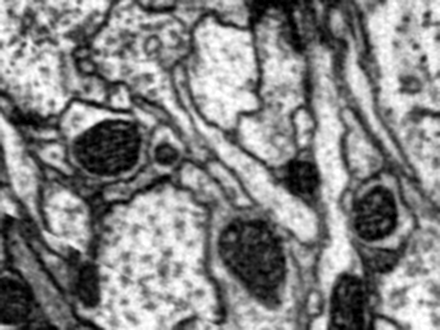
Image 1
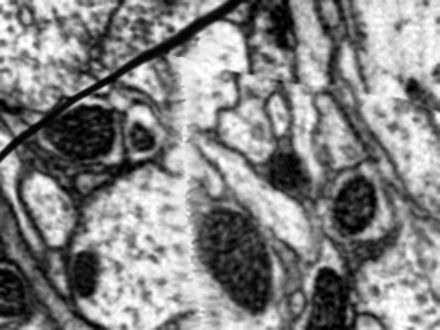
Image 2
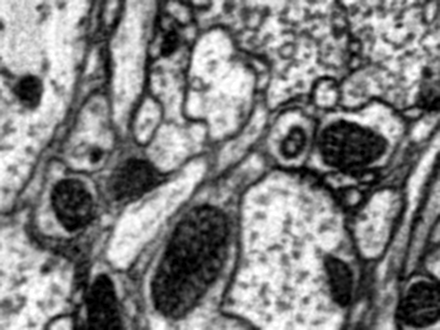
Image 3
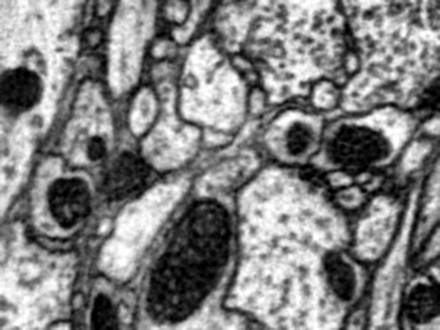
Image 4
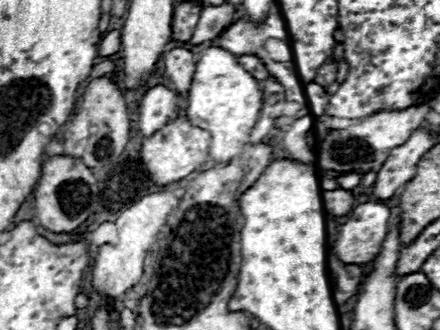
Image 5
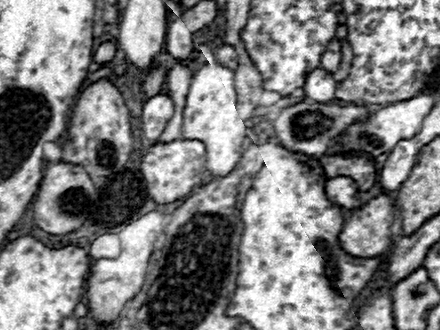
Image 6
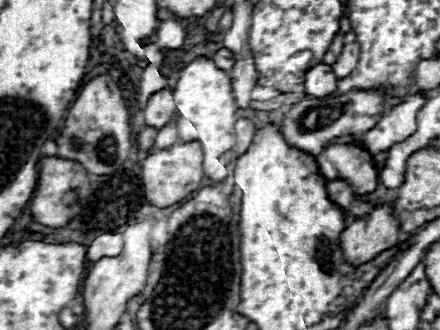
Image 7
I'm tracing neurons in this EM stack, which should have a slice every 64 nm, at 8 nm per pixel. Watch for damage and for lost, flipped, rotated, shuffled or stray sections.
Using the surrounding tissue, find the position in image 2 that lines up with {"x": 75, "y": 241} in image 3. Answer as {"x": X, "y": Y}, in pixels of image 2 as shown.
{"x": 353, "y": 240}

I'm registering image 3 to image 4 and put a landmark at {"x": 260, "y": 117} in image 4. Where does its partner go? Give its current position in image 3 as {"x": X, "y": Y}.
{"x": 263, "y": 117}

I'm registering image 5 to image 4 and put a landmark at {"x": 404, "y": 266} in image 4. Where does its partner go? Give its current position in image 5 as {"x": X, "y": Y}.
{"x": 396, "y": 263}

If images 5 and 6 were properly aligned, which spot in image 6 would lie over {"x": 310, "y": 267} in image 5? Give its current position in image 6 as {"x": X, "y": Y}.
{"x": 304, "y": 277}

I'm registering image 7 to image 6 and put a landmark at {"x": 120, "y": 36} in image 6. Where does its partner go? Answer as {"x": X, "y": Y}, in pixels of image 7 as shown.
{"x": 120, "y": 39}

